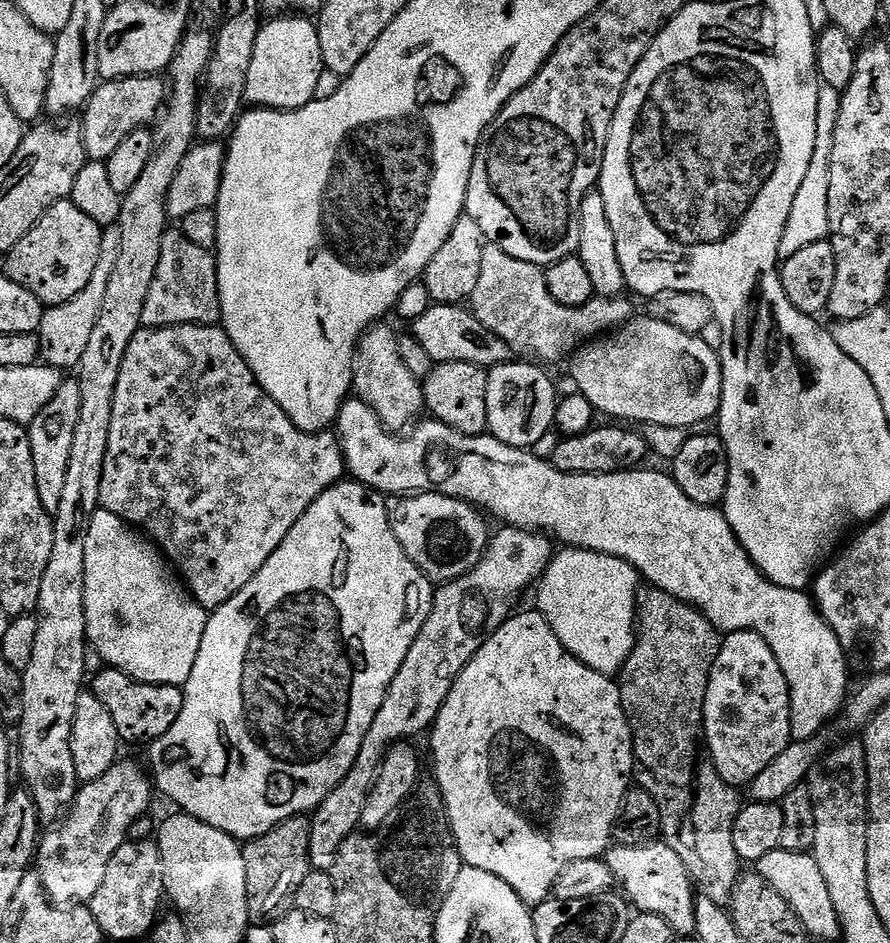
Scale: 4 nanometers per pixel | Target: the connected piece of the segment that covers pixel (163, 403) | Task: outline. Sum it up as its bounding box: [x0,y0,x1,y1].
[100,324,346,610]

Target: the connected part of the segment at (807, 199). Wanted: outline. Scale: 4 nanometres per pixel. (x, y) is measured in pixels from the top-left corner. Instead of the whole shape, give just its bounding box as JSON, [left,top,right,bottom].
[782,86,842,248]

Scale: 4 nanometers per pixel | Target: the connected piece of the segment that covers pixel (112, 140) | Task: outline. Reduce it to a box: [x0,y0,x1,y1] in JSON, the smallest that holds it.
[82,76,166,162]

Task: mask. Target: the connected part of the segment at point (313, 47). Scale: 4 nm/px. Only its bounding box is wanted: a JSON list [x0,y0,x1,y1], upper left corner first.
[244,14,326,112]

